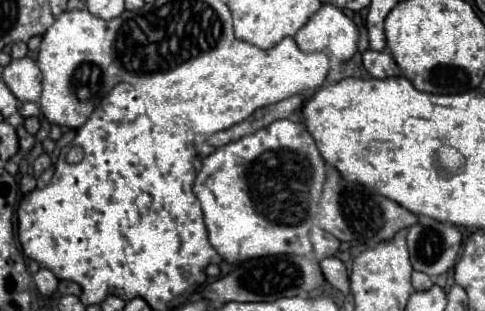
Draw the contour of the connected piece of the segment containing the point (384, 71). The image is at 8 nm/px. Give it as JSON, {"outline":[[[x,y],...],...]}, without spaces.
{"outline":[[[367,50],[363,54],[363,66],[373,78],[389,78],[389,76],[401,76],[399,66],[393,62],[391,54],[387,52],[375,52]]]}

